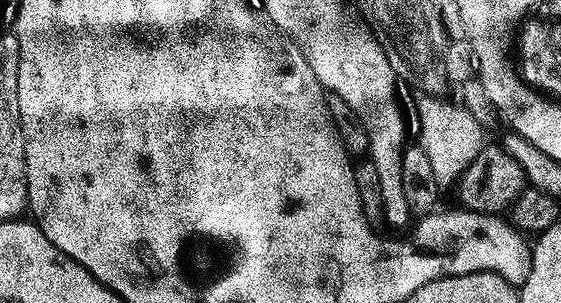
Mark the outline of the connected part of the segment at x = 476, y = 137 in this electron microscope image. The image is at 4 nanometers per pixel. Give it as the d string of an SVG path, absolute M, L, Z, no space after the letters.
M417 96L416 117L420 120L420 137L418 143L430 158L430 168L434 171L434 179L441 187L455 186L460 177L474 163L478 151L486 144L486 130L464 109L463 104L456 105L444 97Z

